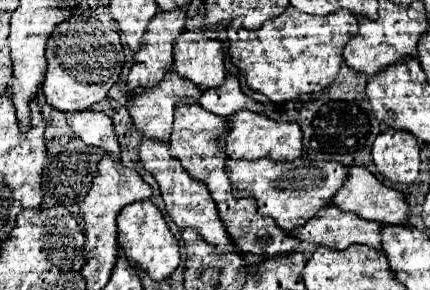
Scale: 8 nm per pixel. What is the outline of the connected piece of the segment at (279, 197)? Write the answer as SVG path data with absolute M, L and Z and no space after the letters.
M260 158L252 162L230 160L228 174L238 198L256 198L258 212L262 216L274 218L282 230L292 232L298 226L304 226L318 210L332 202L348 178L348 166L340 162L314 162L308 158L298 158L294 162L274 162L270 158Z

